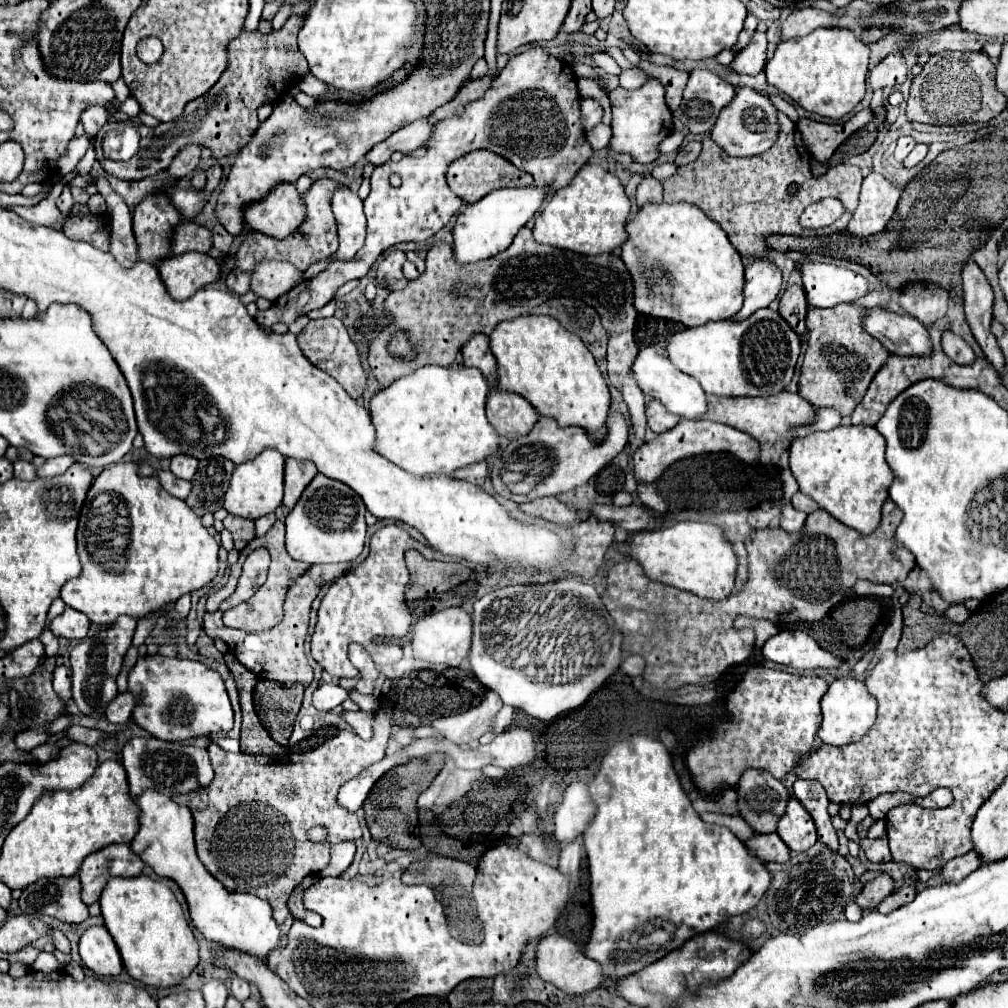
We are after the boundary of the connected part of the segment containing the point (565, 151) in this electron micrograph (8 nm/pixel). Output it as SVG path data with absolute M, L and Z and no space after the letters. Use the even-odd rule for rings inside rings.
M532 47L530 51L512 57L482 99L472 101L460 115L442 119L436 125L428 141L430 149L426 155L404 155L398 163L386 161L374 169L370 177L370 195L364 199L368 231L360 253L348 261L332 261L320 275L302 281L286 295L278 297L270 309L258 311L258 325L292 325L300 315L324 307L342 283L364 277L378 255L388 247L406 241L426 241L436 235L464 203L448 189L446 169L454 159L470 151L488 149L502 155L518 169L528 171L536 185L548 183L550 189L566 187L592 155L578 121L580 95L576 91L576 77L570 65L562 63L554 55L548 55L540 47ZM394 173L402 179L400 187L390 185L390 175Z

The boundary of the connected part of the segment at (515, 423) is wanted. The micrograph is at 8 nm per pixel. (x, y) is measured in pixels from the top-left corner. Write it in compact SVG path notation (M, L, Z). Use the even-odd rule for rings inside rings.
M492 389L488 393L486 415L492 427L508 439L518 439L530 433L540 417L524 397L502 389Z

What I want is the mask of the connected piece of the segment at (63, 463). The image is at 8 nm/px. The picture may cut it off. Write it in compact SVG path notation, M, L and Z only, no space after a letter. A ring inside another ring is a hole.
M70 455L52 457L52 459L36 457L32 463L38 471L38 477L58 477L58 475L64 475L68 471L68 467L72 467L76 463L76 459Z

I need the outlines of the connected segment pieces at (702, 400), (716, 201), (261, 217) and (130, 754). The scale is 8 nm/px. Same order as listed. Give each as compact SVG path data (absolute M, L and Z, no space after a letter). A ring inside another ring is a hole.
M646 347L646 349L642 349L638 353L638 357L636 357L634 365L632 365L632 371L634 371L638 387L646 395L662 401L662 405L670 413L674 413L674 415L678 415L682 419L696 421L696 419L702 419L704 413L708 411L708 407L706 407L706 393L702 391L700 383L694 377L682 373L668 357L664 357L664 355L660 357L660 353L654 347Z
M780 111L778 123L778 141L758 157L730 157L706 135L702 139L700 157L684 167L678 167L676 175L664 181L664 201L686 201L704 209L704 213L708 213L708 217L714 219L728 233L732 245L744 257L768 257L766 239L772 233L798 237L815 236L816 230L802 229L798 225L798 217L810 203L822 197L836 197L846 207L846 212L835 222L834 228L837 231L846 229L850 213L858 205L862 185L860 169L840 163L834 169L828 169L824 177L812 177L810 153L802 143L796 123ZM794 183L798 185L798 191L794 195L788 195L788 187Z
M276 183L266 197L244 207L244 221L260 233L284 239L306 217L302 195L292 183Z
M134 737L122 749L122 765L128 775L130 795L136 797L142 789L156 789L168 797L192 793L204 789L214 779L214 769L204 747L194 745L178 745L170 741L162 741L156 737Z

